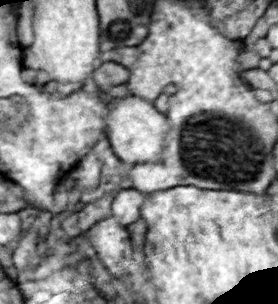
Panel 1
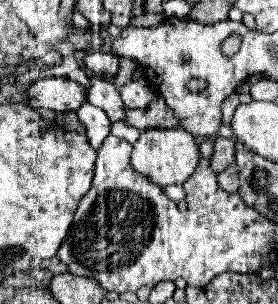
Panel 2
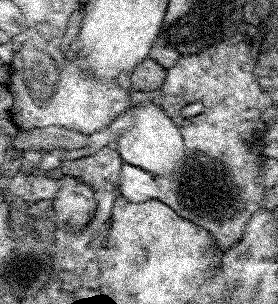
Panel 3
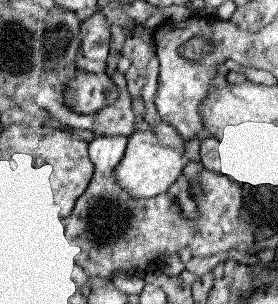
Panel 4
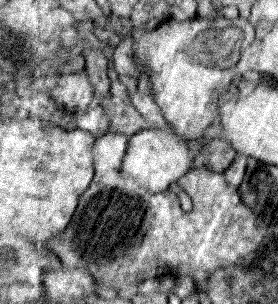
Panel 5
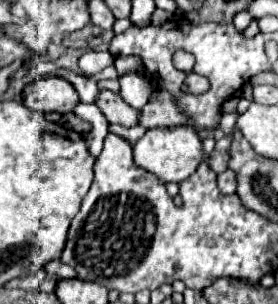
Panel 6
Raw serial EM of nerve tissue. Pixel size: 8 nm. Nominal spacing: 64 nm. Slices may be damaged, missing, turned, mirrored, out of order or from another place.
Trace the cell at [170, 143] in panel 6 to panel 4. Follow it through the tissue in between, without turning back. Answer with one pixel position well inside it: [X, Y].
[147, 170]

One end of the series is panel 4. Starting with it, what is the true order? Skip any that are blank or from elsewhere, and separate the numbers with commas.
4, 3, 5, 1, 2, 6

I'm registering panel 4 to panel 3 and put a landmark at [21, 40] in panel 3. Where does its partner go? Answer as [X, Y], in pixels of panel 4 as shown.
[242, 26]

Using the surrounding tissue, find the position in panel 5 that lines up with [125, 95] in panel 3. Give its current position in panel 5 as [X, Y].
[195, 134]

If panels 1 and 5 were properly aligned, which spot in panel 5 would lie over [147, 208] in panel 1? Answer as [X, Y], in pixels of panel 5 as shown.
[84, 138]

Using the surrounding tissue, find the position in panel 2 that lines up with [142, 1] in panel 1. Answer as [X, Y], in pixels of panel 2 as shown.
[277, 212]

